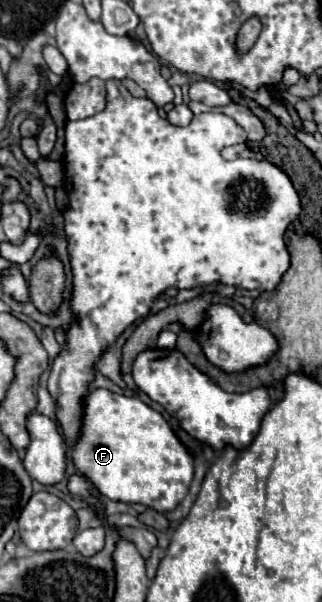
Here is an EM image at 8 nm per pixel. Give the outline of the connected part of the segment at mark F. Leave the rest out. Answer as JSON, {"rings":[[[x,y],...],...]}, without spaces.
{"rings":[[[92,389],[84,399],[84,425],[72,451],[72,461],[104,497],[124,503],[142,503],[158,513],[174,511],[188,495],[194,477],[192,453],[180,443],[160,413],[142,403],[138,397],[126,397],[106,389]]]}

